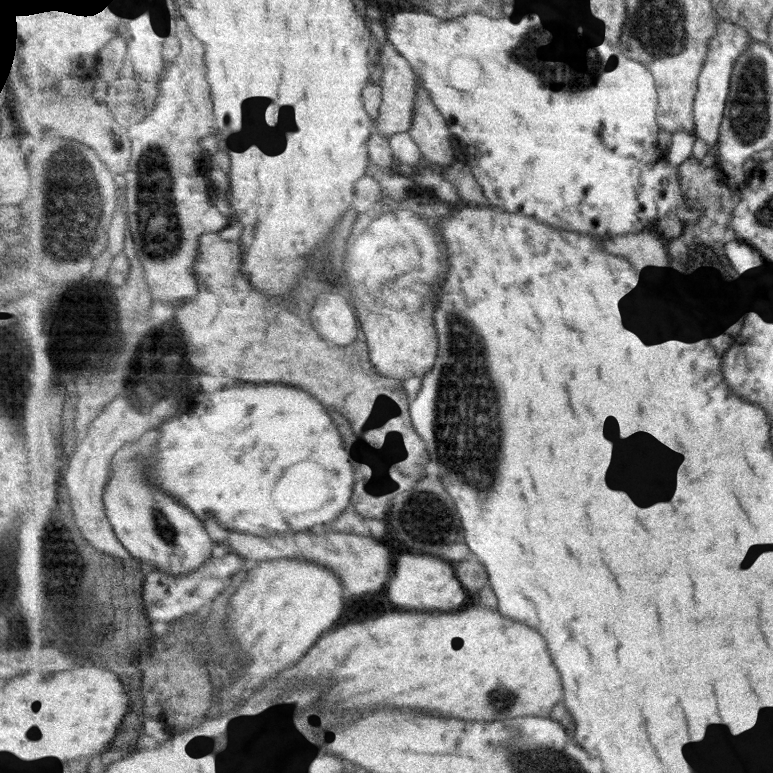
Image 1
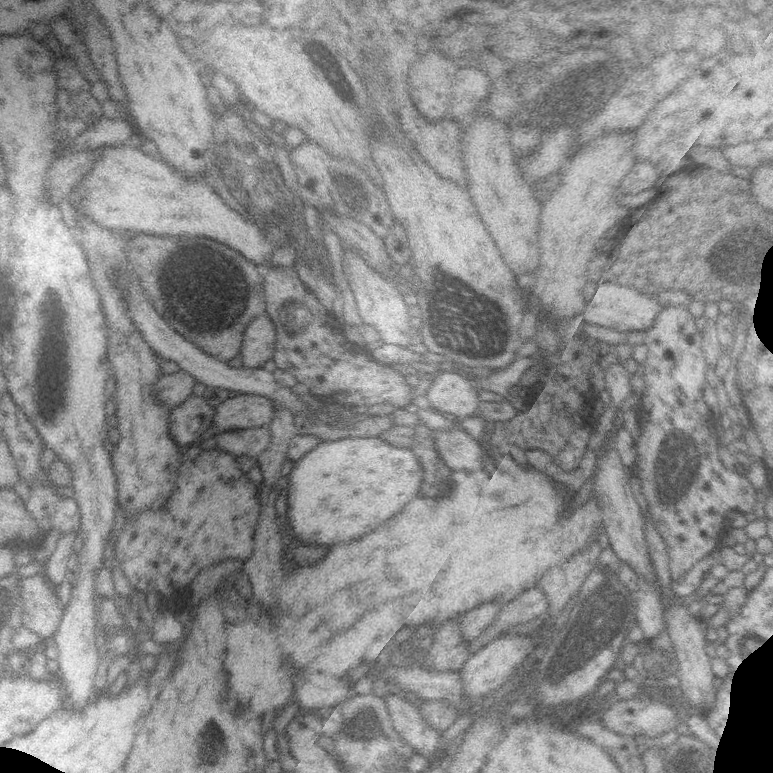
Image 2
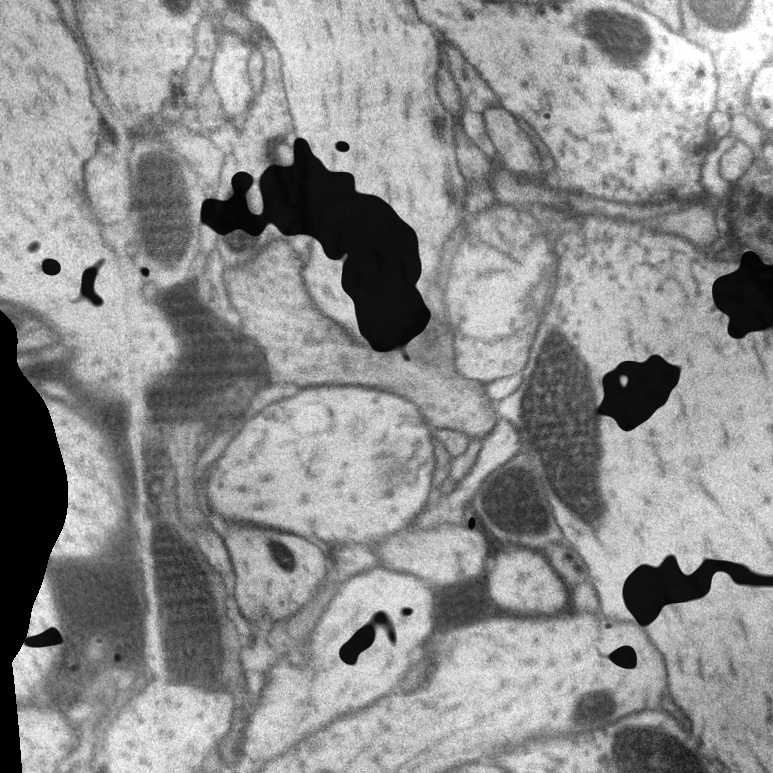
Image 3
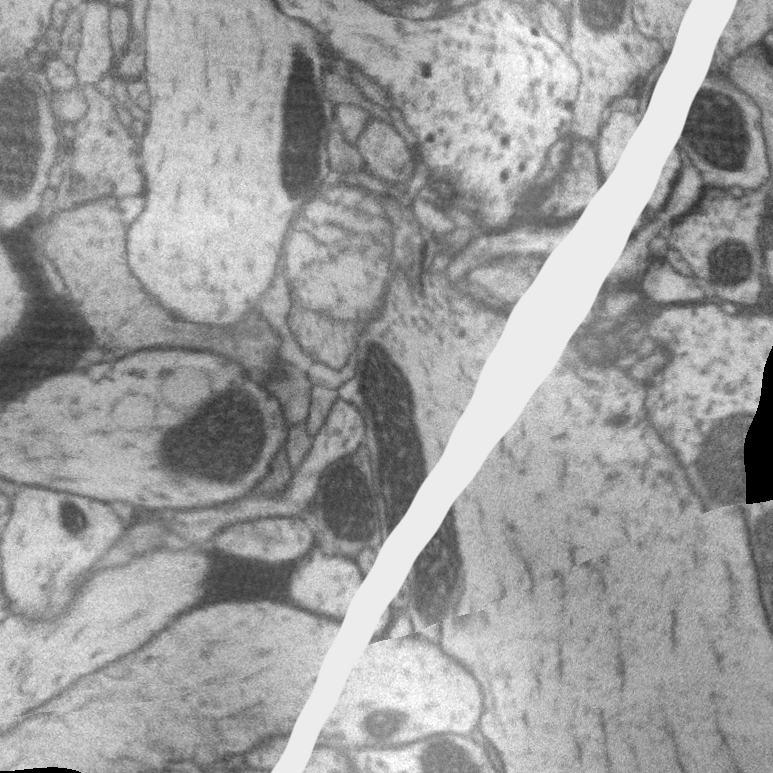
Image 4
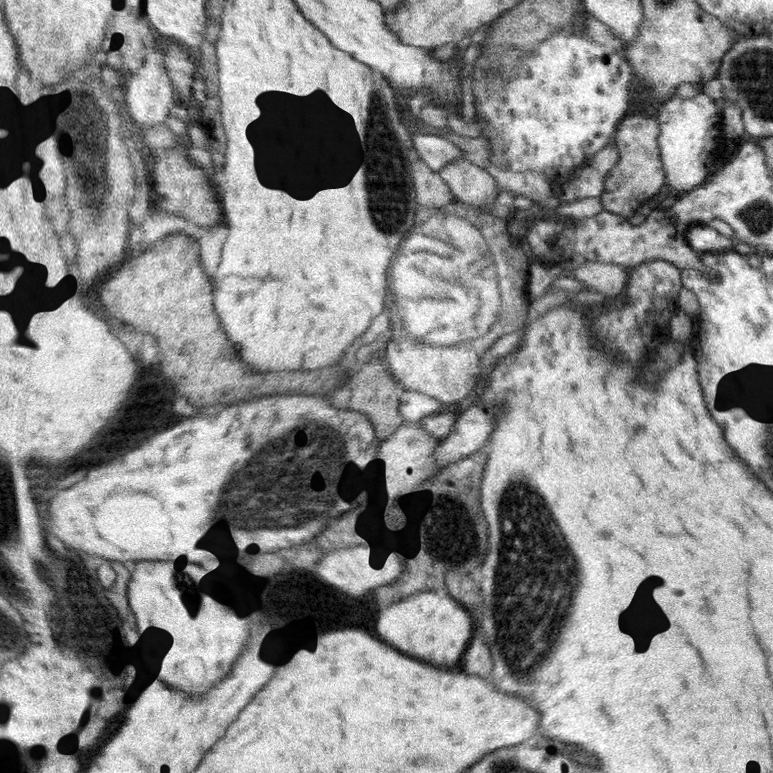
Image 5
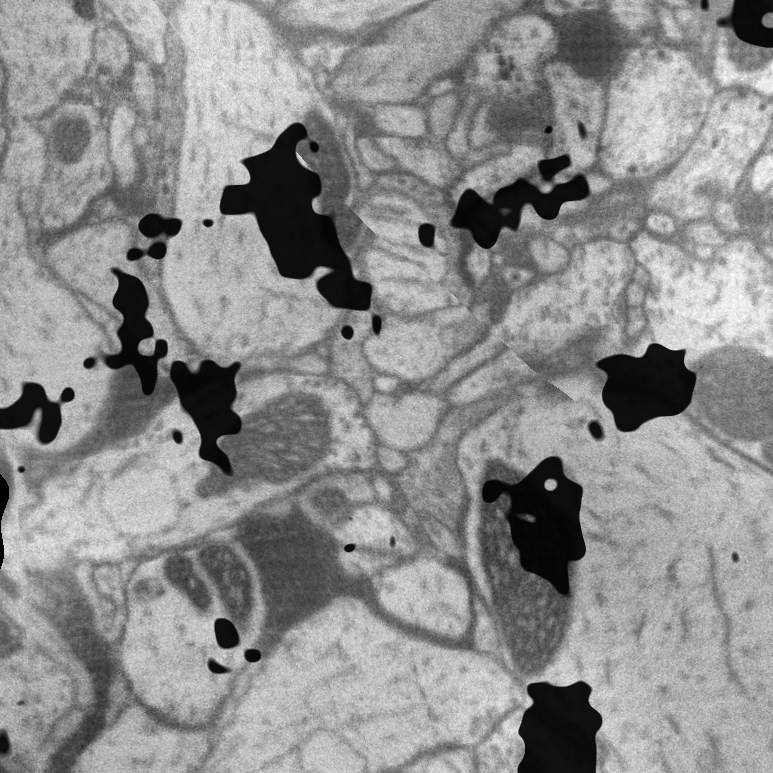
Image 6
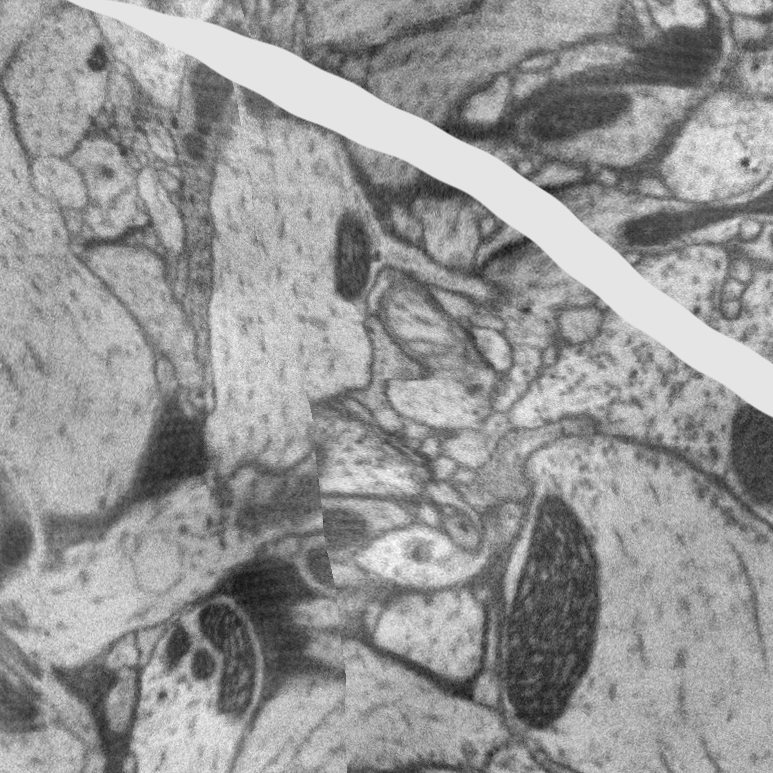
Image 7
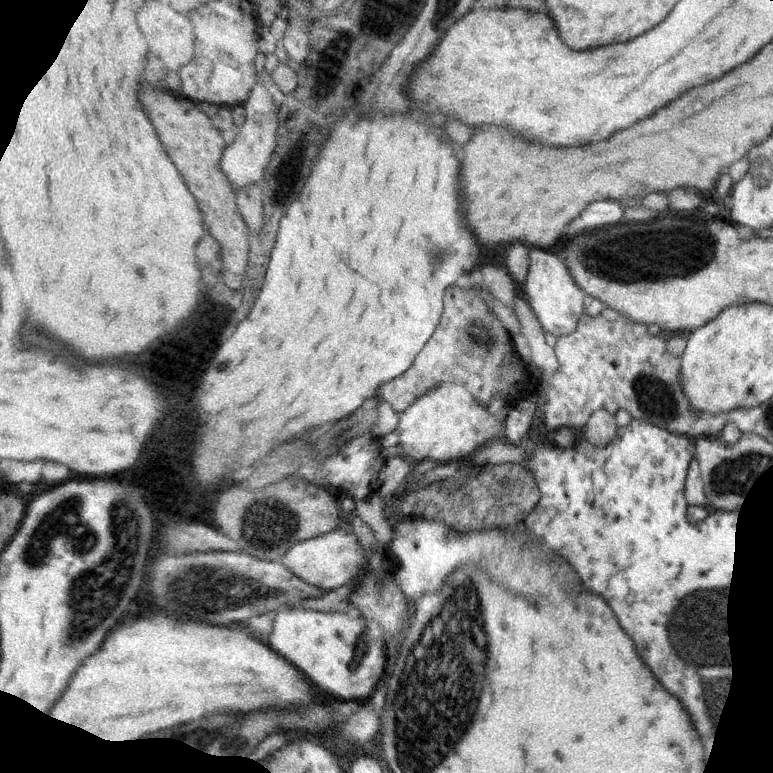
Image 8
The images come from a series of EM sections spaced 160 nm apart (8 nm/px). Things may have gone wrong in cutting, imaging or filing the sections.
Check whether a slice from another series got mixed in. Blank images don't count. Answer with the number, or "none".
2

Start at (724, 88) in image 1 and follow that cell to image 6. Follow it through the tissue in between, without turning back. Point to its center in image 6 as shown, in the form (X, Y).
(661, 105)

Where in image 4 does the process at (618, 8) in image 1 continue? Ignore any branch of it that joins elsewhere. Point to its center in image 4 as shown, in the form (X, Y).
(555, 21)

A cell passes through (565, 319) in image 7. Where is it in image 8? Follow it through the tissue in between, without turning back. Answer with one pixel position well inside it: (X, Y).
(605, 428)

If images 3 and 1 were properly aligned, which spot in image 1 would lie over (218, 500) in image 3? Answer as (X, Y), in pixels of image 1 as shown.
(119, 491)

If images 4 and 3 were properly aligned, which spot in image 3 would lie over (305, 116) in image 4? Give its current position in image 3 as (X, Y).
(444, 132)

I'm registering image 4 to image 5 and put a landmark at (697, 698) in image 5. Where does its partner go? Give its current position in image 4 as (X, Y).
(579, 736)

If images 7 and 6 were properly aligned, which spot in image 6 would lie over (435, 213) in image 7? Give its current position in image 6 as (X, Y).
(417, 160)

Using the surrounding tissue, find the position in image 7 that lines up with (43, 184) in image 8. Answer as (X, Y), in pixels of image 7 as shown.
(8, 387)

